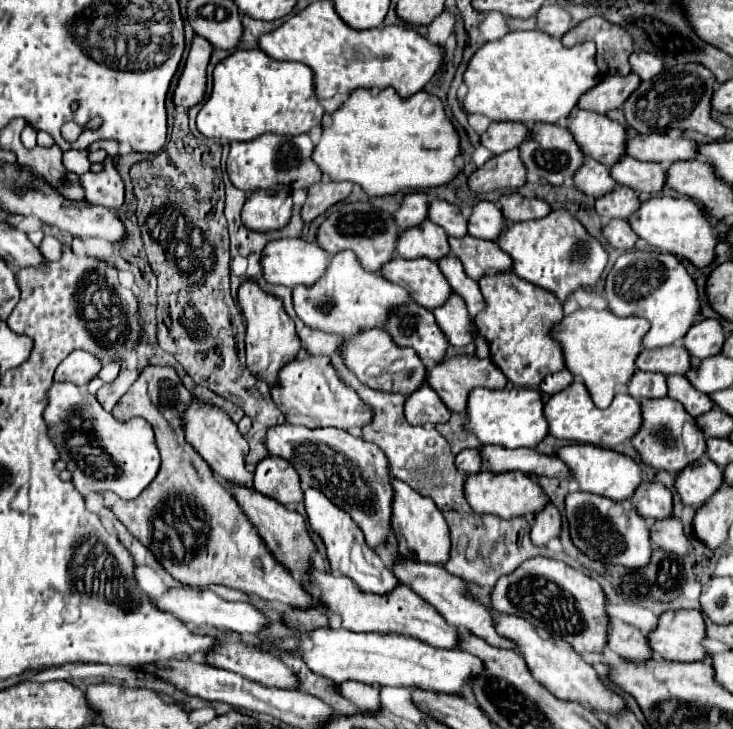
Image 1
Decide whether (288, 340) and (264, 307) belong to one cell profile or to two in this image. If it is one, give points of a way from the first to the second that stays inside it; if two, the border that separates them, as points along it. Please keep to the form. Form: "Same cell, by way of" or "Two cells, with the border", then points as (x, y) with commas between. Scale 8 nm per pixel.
Same cell, by way of (276, 324)

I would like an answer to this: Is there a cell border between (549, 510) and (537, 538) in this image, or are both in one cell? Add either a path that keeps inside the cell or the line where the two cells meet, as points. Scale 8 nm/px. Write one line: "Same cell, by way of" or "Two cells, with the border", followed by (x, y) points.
Same cell, by way of (538, 530)

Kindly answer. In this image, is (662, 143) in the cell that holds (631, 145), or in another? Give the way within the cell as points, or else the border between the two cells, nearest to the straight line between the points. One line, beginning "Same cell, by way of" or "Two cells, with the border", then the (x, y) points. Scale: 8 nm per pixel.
Same cell, by way of (646, 149)

